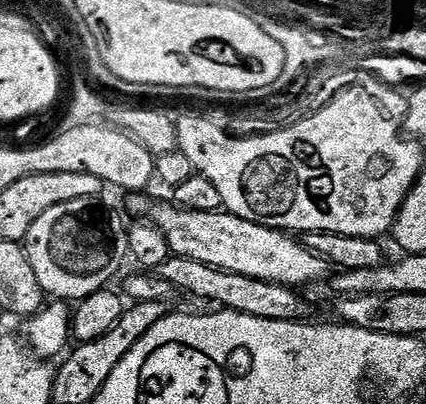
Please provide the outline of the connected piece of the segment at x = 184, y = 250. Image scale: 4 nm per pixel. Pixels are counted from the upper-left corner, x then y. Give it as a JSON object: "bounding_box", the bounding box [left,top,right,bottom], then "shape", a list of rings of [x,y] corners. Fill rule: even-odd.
{"bounding_box":[150,203,329,286],"shape":[[[167,203],[154,205],[150,220],[160,229],[174,256],[194,258],[194,262],[206,262],[215,268],[246,274],[246,278],[258,278],[271,284],[301,286],[329,275],[328,261],[312,252],[295,235],[246,222],[246,218],[238,218],[232,212],[196,212],[193,208]]]}

